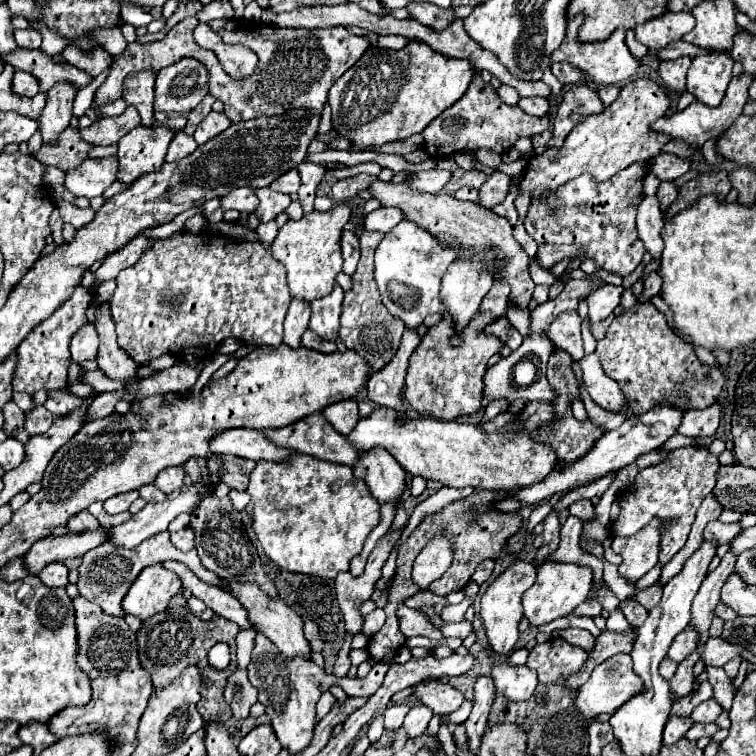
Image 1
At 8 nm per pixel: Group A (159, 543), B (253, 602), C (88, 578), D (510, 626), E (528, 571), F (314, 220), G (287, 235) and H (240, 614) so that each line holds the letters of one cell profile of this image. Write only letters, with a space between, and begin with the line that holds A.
A C
B
D E
F G
H

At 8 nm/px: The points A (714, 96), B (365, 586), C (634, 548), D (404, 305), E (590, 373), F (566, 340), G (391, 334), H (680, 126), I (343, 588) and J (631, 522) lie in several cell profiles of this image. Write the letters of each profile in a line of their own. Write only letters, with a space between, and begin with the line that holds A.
A
B I
C
D
E
F
G
H
J

